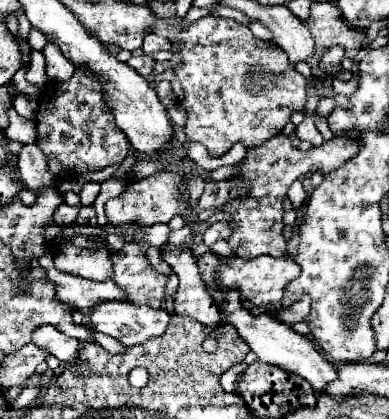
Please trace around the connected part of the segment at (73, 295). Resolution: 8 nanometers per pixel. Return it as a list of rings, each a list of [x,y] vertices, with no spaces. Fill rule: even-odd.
[[[52,253],[45,254],[38,263],[46,270],[48,279],[54,283],[56,299],[60,303],[66,303],[74,309],[88,311],[88,307],[94,307],[100,301],[116,301],[116,299],[124,301],[124,293],[118,291],[116,283],[98,283],[78,275],[62,273],[54,267]]]

